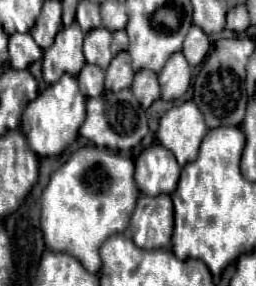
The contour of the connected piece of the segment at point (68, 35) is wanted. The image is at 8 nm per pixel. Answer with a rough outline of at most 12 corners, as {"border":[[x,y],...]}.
{"border":[[73,23],[43,51],[43,79],[77,75],[83,65],[83,31]]}

